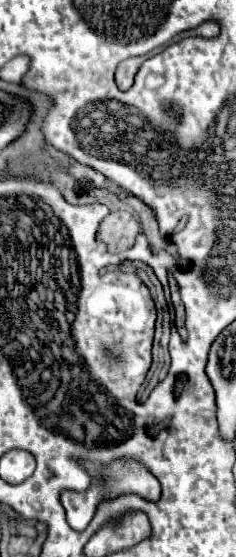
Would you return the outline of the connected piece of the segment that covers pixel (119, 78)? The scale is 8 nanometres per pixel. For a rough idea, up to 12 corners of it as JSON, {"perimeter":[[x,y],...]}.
{"perimeter":[[148,56],[120,62],[116,84],[122,92],[130,90],[134,74]]}

